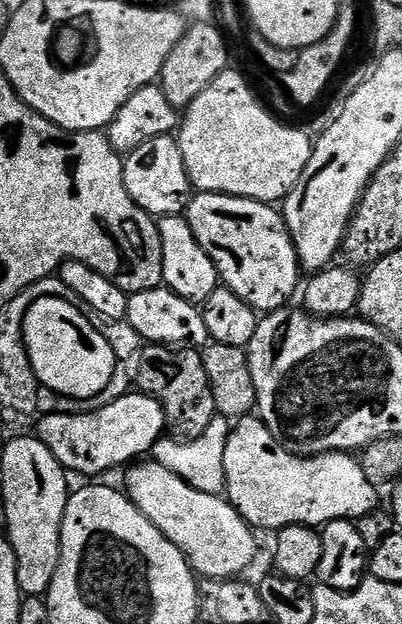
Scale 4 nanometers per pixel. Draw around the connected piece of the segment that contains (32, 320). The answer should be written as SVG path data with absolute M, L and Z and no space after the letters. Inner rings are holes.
M49 295L36 300L22 321L22 340L32 361L34 378L45 390L47 387L58 395L67 395L70 399L94 399L114 379L114 347L90 324L91 316L77 302L62 298Z

